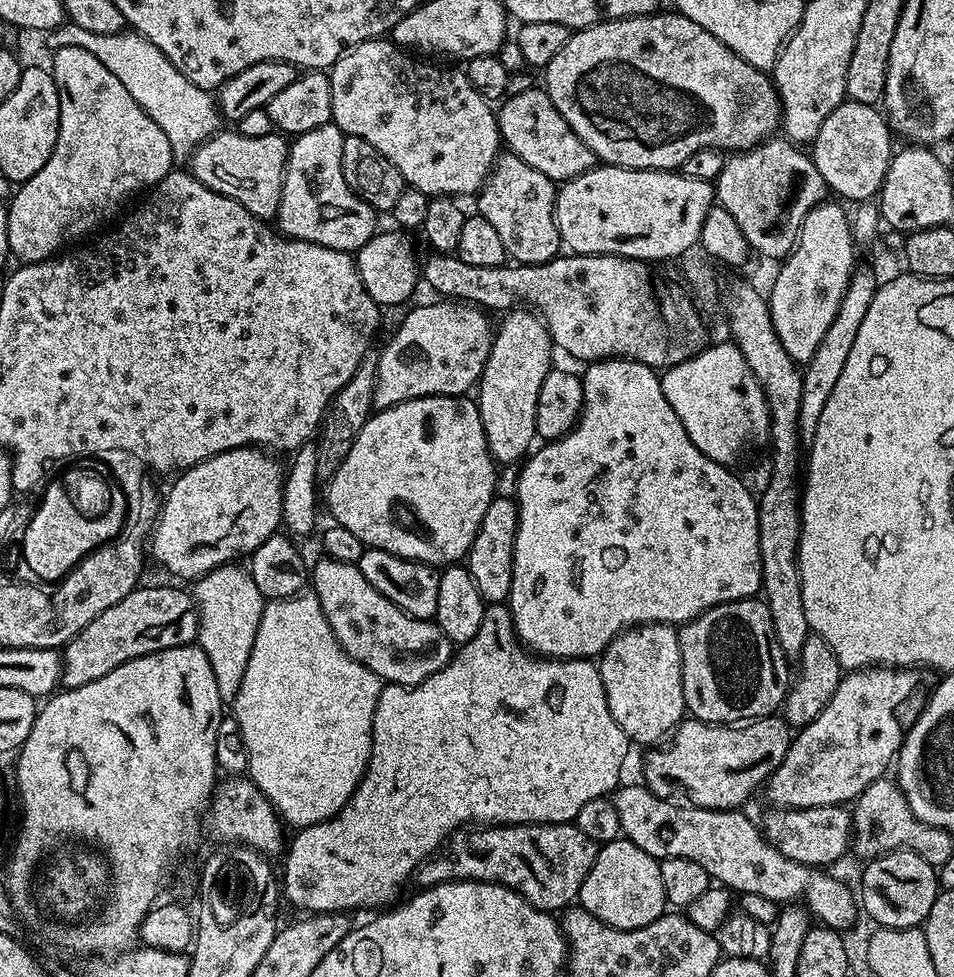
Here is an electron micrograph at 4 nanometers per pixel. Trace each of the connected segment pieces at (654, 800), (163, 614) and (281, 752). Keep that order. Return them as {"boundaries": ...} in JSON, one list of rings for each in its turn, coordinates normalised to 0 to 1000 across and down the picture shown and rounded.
{"boundaries":[[[[651,801],[639,815],[644,829],[648,829],[648,841],[653,859],[665,862],[669,870],[677,870],[690,881],[698,878],[723,878],[723,882],[732,882],[736,890],[752,906],[758,907],[771,915],[799,915],[799,919],[807,919],[816,927],[825,926],[827,923],[841,922],[842,928],[863,949],[886,952],[899,938],[899,921],[893,913],[876,897],[871,897],[871,892],[861,890],[855,886],[838,884],[824,874],[820,874],[801,857],[800,851],[784,835],[779,835],[776,829],[756,829],[753,827],[723,827],[719,823],[711,823],[702,819],[690,817],[674,801]]],[[[145,600],[124,620],[115,620],[94,641],[86,644],[77,655],[72,655],[65,664],[65,700],[68,705],[90,702],[90,698],[99,698],[115,686],[128,682],[146,671],[161,669],[166,665],[178,665],[182,661],[200,659],[210,649],[210,624],[205,620],[205,611],[200,605],[192,606],[189,602],[151,602]]],[[[320,604],[312,610],[278,617],[262,678],[258,678],[254,702],[249,702],[247,718],[241,725],[254,747],[254,759],[258,759],[259,797],[270,805],[299,844],[307,843],[310,850],[324,847],[353,835],[363,825],[386,786],[392,727],[399,703],[397,692],[358,665],[330,606]]]]}

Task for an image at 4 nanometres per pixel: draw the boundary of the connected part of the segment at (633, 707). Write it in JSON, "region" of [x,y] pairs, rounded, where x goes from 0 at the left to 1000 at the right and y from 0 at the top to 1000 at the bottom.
{"region":[[[669,639],[654,644],[637,658],[635,665],[629,668],[627,683],[635,719],[639,723],[639,731],[644,739],[648,739],[650,746],[658,753],[659,758],[667,760],[668,757],[671,762],[683,762],[679,764],[691,763],[708,746],[709,742],[718,736],[713,652],[705,640]]]}

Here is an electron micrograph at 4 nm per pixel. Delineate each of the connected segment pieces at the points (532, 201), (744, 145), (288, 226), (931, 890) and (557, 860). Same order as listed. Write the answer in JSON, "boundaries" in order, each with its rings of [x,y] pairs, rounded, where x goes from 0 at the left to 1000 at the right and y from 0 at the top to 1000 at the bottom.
{"boundaries":[[[[529,155],[520,161],[516,176],[503,191],[498,202],[498,216],[526,244],[529,259],[543,270],[571,270],[574,266],[588,261],[589,247],[583,230],[584,189],[568,174],[551,170],[547,162]]],[[[708,10],[693,11],[691,14],[680,14],[677,16],[657,16],[655,20],[632,20],[630,25],[619,25],[616,29],[601,32],[597,43],[589,47],[589,51],[581,58],[581,63],[577,63],[573,70],[569,71],[568,83],[574,99],[581,104],[583,112],[597,125],[602,137],[618,149],[618,154],[624,158],[626,165],[633,168],[645,168],[647,172],[687,172],[689,174],[709,174],[714,168],[730,155],[738,151],[749,151],[754,154],[783,154],[791,151],[795,147],[800,147],[802,143],[810,138],[809,135],[819,130],[820,120],[818,118],[818,98],[813,94],[813,87],[809,85],[809,79],[800,70],[786,68],[765,47],[753,43],[748,35],[736,31],[732,23],[723,23],[723,18],[713,15]]],[[[345,125],[324,135],[313,136],[305,144],[296,203],[287,225],[292,236],[307,246],[329,248],[346,256],[372,260],[394,241],[396,219],[379,203],[375,203],[371,194],[367,194],[358,178],[356,150],[361,141],[356,130]]],[[[947,870],[942,872],[928,872],[926,876],[919,876],[917,880],[913,881],[912,886],[901,897],[901,913],[899,909],[899,917],[904,922],[904,933],[911,938],[914,942],[919,942],[917,945],[919,947],[926,948],[928,950],[958,950],[968,947],[969,941],[975,936],[975,931],[979,927],[981,918],[983,916],[983,893],[982,889],[978,888],[976,884],[972,884],[970,880],[962,874],[957,872],[949,872]]],[[[600,841],[594,843],[517,843],[515,845],[495,845],[490,850],[475,852],[449,879],[436,887],[430,901],[433,906],[436,904],[435,908],[440,911],[453,909],[457,905],[466,905],[473,901],[504,901],[505,903],[514,903],[515,905],[528,905],[535,911],[539,911],[545,917],[549,917],[551,923],[556,923],[564,931],[583,936],[588,931],[594,930],[607,918],[610,911],[610,903],[614,903],[614,895],[618,895],[618,886],[623,882],[626,871],[627,865],[625,861],[614,858],[614,854],[610,854],[610,850],[606,850],[603,842]]]]}

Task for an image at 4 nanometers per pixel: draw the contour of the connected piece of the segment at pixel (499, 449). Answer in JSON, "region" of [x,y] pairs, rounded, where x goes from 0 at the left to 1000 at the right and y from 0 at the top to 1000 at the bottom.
{"region":[[[537,317],[525,328],[528,329],[519,337],[516,357],[509,366],[497,408],[503,417],[505,440],[516,470],[521,476],[528,477],[540,471],[548,472],[559,458],[558,450],[563,449],[564,399],[568,399],[572,383],[580,380],[581,353],[574,335],[561,318]]]}

